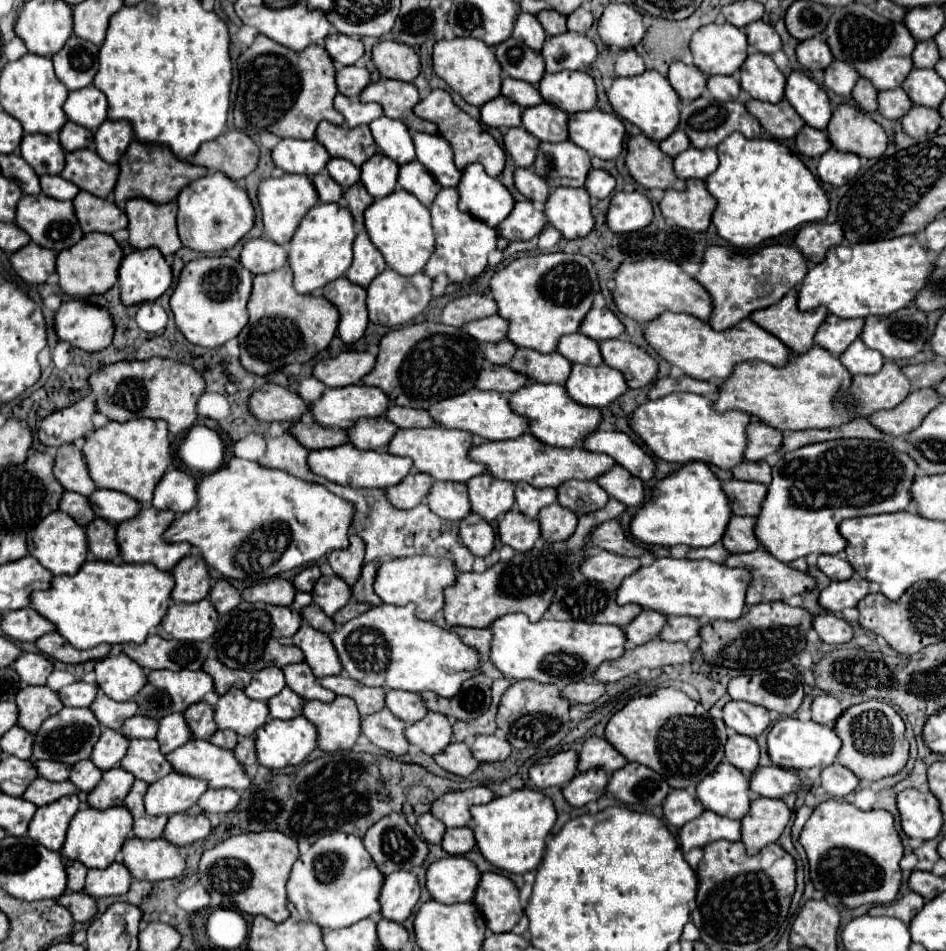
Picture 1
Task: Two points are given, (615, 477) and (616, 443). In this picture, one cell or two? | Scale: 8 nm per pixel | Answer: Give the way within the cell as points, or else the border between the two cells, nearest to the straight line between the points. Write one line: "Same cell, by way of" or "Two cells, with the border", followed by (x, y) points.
Two cells, with the border (615, 464), (619, 464), (630, 472), (632, 476), (644, 481)

